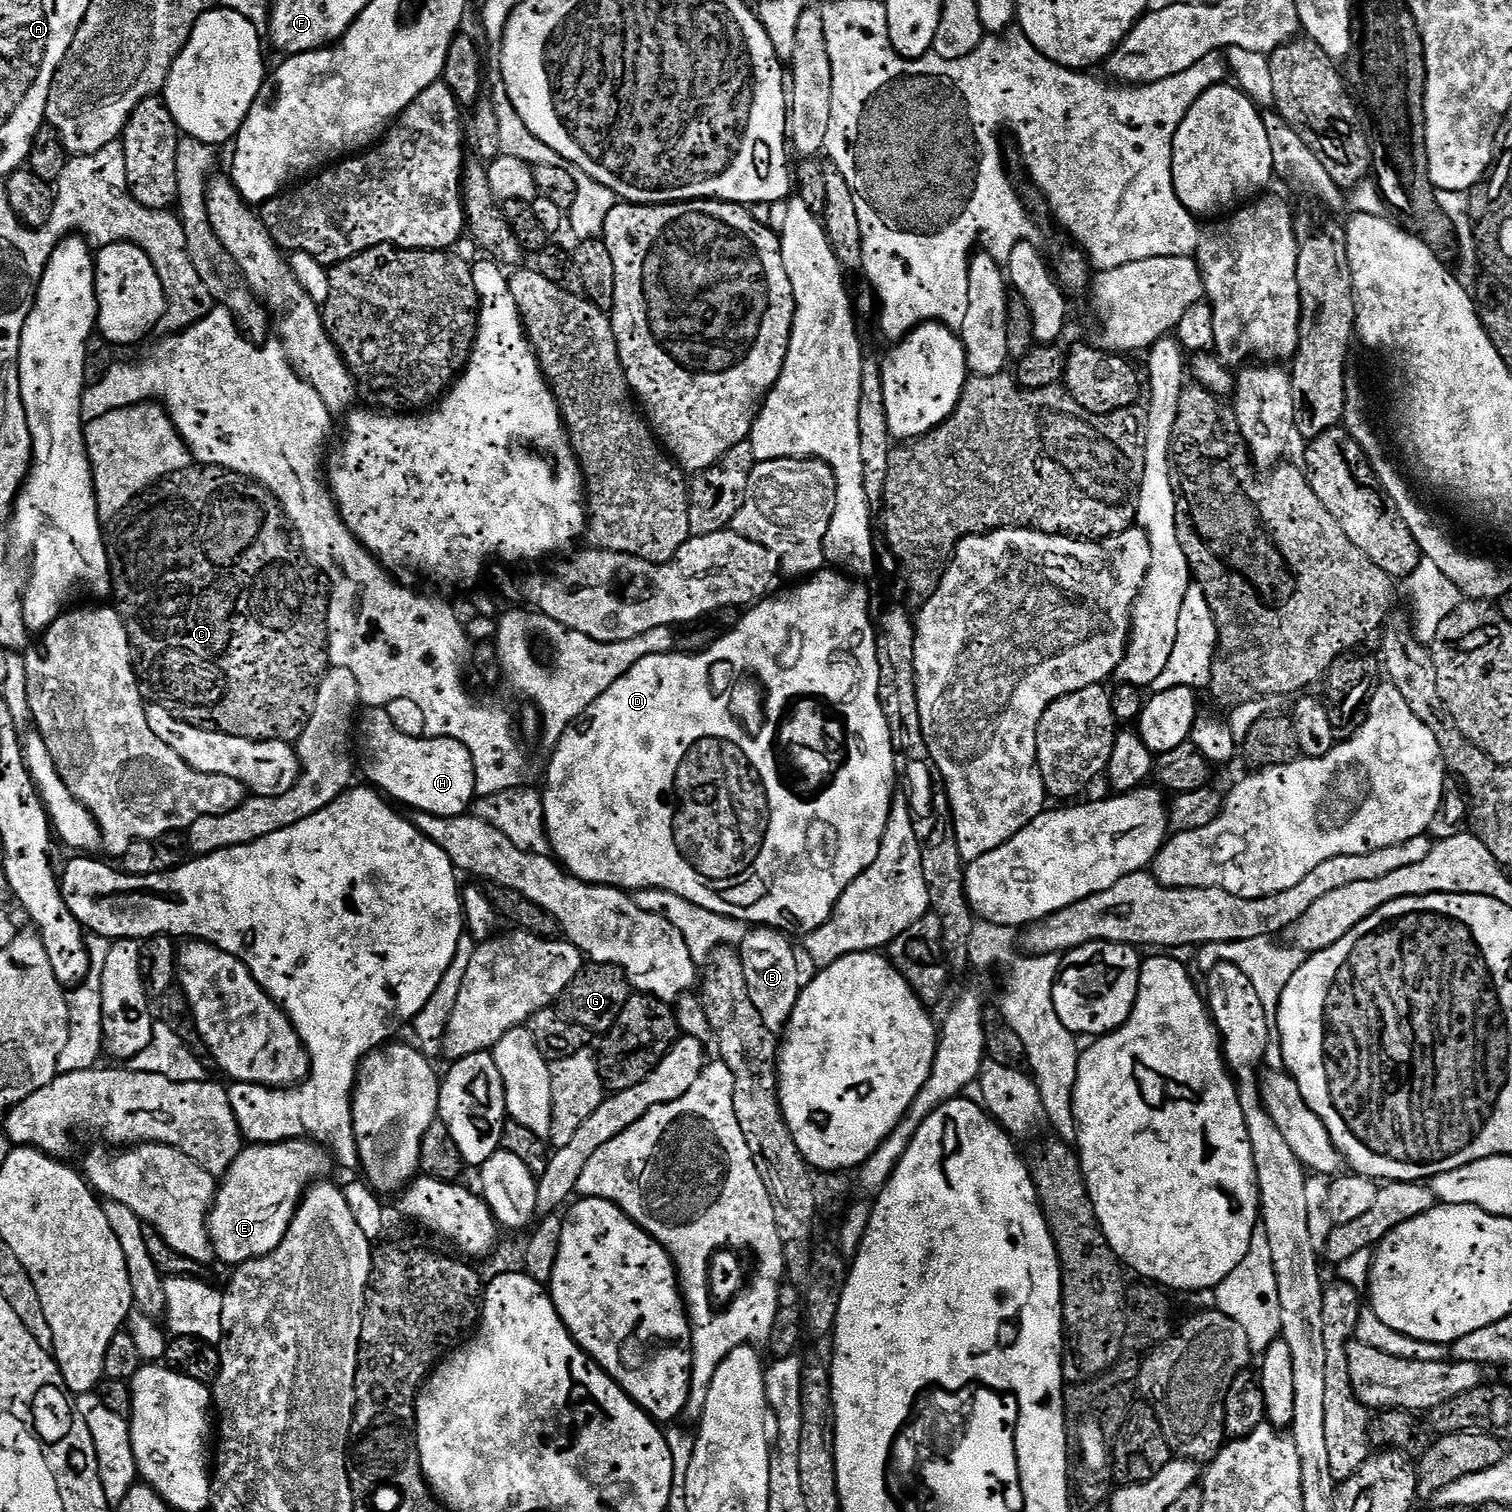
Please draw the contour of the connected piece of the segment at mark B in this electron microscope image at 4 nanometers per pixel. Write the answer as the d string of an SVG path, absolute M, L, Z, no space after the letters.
M756 926L749 931L743 943L738 946L740 961L746 970L746 986L750 990L750 1002L754 1002L758 1015L762 1017L762 1023L766 1030L777 1034L783 1033L790 1022L790 1014L800 997L802 979L800 980L800 964L796 961L796 952L785 933L767 926Z

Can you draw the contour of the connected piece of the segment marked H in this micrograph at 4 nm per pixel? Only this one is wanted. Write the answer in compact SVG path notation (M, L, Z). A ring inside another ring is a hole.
M367 707L359 715L356 734L365 742L362 746L362 770L367 778L365 781L393 801L398 800L410 806L409 809L434 814L436 817L463 816L471 809L476 798L476 771L469 748L464 743L448 736L416 737L402 734L391 721L387 708L380 707Z

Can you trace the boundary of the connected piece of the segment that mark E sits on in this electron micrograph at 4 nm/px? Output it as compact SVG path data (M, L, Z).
M307 1138L283 1140L277 1144L252 1144L240 1152L230 1170L224 1173L216 1189L216 1200L208 1213L208 1236L217 1261L239 1266L251 1260L261 1260L282 1242L286 1230L296 1213L296 1207L304 1199L305 1192L317 1182L323 1181L334 1168L334 1160L323 1144Z

